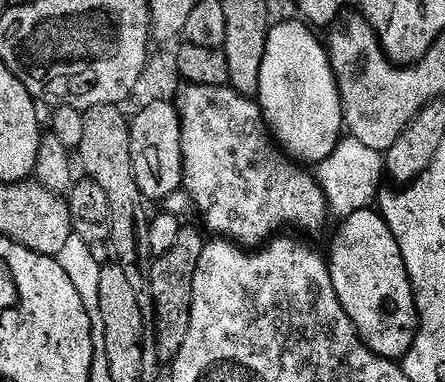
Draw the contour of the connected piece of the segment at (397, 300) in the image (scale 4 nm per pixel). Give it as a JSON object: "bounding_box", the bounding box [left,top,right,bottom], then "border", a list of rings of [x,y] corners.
{"bounding_box":[326,209,418,359],"border":[[[375,209],[354,212],[343,219],[339,225],[336,235],[332,238],[332,251],[327,251],[326,254],[334,292],[338,292],[342,308],[350,316],[356,333],[374,353],[383,358],[403,359],[416,339],[418,311],[416,292],[412,288],[408,269],[402,260],[402,248],[398,248],[398,240],[394,240],[394,232],[390,232],[386,220]]]}

